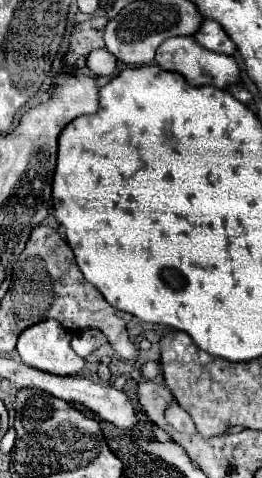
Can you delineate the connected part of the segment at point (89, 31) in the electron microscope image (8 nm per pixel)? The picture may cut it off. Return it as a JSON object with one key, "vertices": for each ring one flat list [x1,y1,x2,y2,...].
{"vertices":[[92,17,72,29,70,49,66,53,66,67,84,67,88,53,104,47,102,35,106,23,106,17]]}

